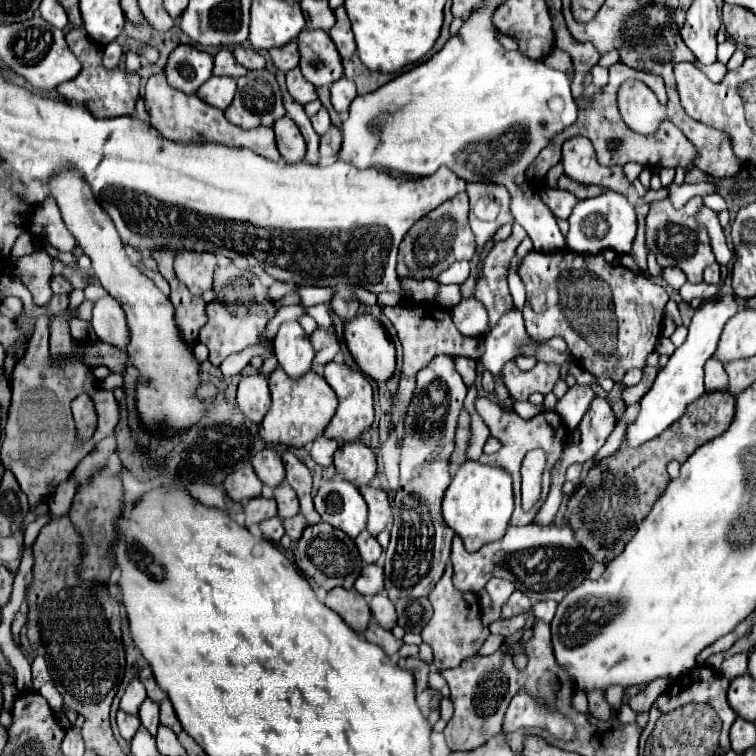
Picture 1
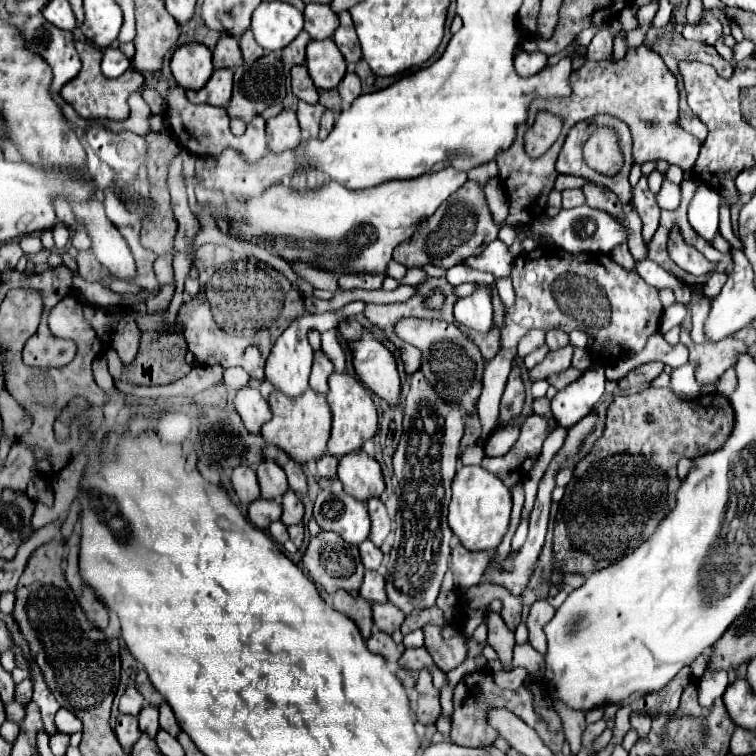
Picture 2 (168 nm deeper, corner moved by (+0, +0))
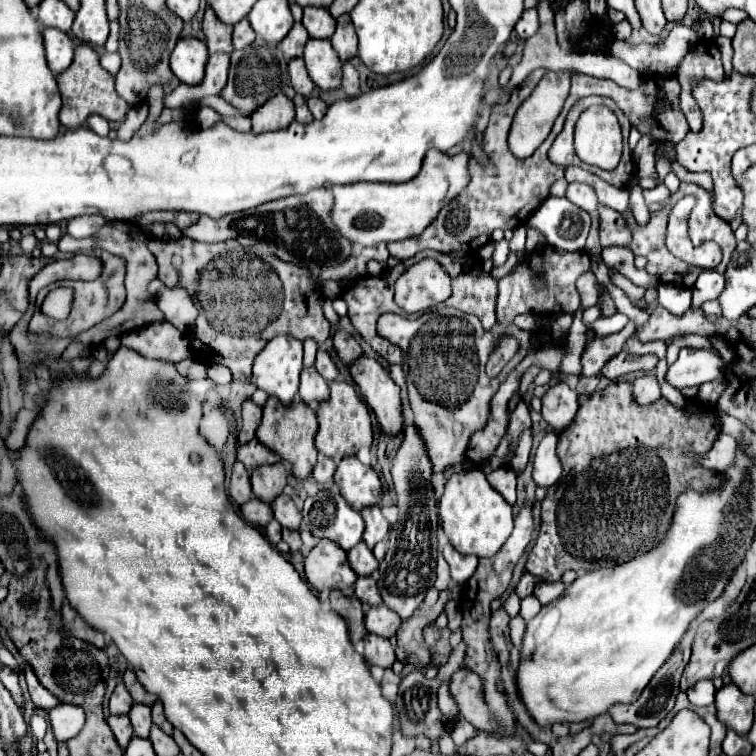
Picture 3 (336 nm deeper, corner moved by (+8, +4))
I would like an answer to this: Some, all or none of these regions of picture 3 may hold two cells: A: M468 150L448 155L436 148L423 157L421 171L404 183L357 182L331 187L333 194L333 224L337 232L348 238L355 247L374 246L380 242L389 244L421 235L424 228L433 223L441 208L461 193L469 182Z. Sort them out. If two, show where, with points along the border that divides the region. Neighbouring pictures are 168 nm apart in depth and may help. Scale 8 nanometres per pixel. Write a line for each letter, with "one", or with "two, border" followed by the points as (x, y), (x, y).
A: one

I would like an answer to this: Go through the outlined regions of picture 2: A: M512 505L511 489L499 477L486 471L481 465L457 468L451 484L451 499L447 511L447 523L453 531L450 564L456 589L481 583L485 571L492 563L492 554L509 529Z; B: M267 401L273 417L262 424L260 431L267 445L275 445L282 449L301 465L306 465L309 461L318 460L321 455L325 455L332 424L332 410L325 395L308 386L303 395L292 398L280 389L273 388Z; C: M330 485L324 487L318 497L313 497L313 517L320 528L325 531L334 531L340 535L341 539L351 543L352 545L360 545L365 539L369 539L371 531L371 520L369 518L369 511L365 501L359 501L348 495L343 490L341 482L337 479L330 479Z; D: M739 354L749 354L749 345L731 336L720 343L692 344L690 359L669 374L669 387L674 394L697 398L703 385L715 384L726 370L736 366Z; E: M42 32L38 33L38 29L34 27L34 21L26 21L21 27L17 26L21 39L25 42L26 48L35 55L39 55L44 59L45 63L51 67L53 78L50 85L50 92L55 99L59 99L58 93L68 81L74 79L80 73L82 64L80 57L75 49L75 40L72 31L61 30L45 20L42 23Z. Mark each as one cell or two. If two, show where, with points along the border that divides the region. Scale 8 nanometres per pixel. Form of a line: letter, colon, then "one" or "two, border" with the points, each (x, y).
A: two, border (453, 536), (469, 550), (487, 550), (492, 553)
B: one
C: one
D: two, border (690, 359), (696, 362), (695, 378), (702, 385)
E: one

